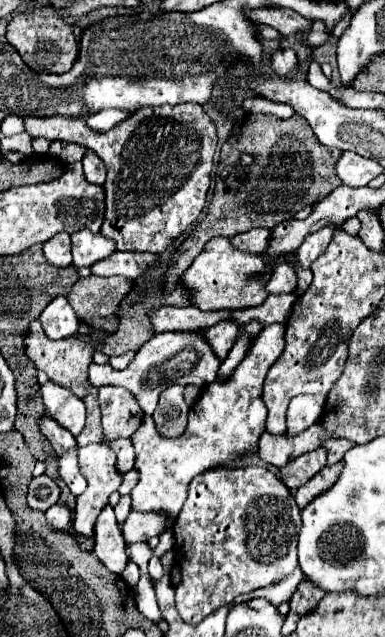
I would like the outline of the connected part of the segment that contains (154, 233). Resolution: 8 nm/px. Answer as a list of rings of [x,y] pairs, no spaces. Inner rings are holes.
[[[188,103],[158,109],[138,109],[124,123],[114,125],[106,133],[98,133],[86,125],[84,119],[66,119],[66,117],[26,117],[26,133],[30,137],[60,139],[62,143],[76,143],[80,147],[94,149],[94,153],[104,161],[108,175],[104,183],[106,191],[106,219],[100,233],[116,241],[120,251],[150,251],[162,253],[180,233],[184,233],[202,213],[206,205],[206,195],[210,189],[210,171],[212,157],[216,151],[216,127],[202,109],[202,105]]]

